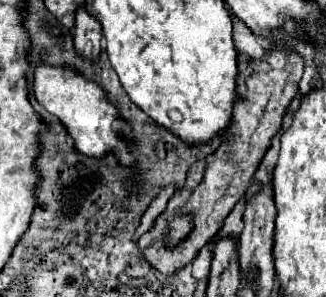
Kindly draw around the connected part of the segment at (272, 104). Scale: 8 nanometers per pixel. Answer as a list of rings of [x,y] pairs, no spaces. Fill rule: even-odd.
[[[275,46],[271,50],[265,50],[265,56],[261,60],[251,58],[245,70],[239,72],[237,86],[243,98],[235,104],[233,122],[223,136],[223,144],[215,154],[197,160],[191,166],[183,188],[179,188],[173,194],[173,198],[167,204],[167,210],[159,214],[155,226],[139,238],[139,252],[155,270],[167,276],[175,274],[177,270],[193,262],[199,250],[219,234],[223,220],[249,188],[255,170],[259,168],[265,152],[271,146],[271,138],[281,130],[283,114],[299,92],[301,76],[303,76],[303,56],[285,46]],[[175,214],[191,214],[195,228],[185,242],[181,242],[173,250],[171,248],[167,250],[163,246],[163,238],[165,238],[163,234],[167,234],[167,218]]]

